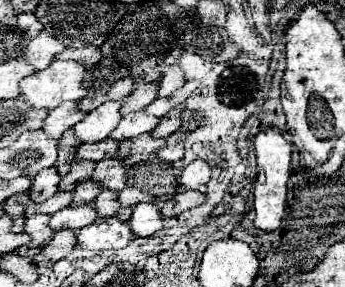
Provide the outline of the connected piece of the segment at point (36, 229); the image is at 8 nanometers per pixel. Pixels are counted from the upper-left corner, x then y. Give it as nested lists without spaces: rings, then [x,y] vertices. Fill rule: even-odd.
[[[45,214],[29,216],[25,220],[25,232],[31,236],[31,242],[17,250],[17,254],[23,258],[33,258],[35,254],[39,254],[53,240],[53,234],[55,234],[53,228],[49,226],[49,216]]]

